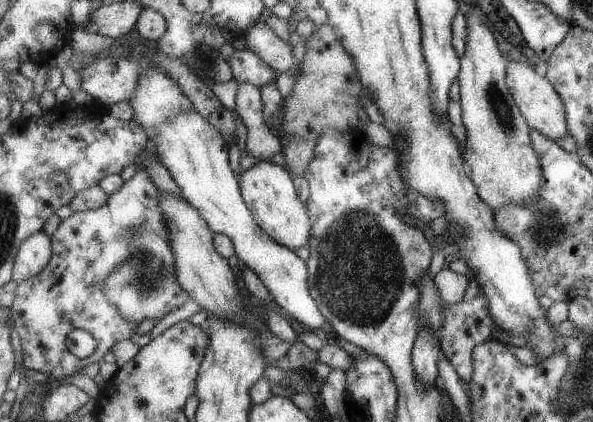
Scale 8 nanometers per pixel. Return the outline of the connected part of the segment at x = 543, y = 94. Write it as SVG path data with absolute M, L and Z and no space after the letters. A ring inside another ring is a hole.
M510 61L508 64L508 74L506 74L508 88L514 95L516 104L521 108L523 115L532 129L540 130L548 138L564 138L571 134L568 128L568 115L566 114L566 104L560 96L556 87L548 80L547 75L540 76L536 70L530 68L526 63Z

